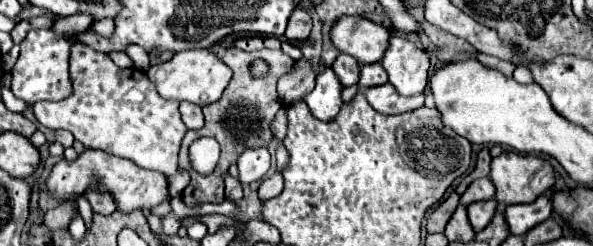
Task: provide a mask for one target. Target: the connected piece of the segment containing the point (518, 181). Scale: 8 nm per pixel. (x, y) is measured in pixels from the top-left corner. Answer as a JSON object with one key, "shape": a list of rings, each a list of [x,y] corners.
{"shape":[[[502,152],[500,156],[492,158],[490,164],[490,180],[496,186],[494,200],[498,204],[526,204],[534,202],[540,194],[546,194],[554,186],[554,168],[546,158],[540,156],[522,156],[516,152]]]}

